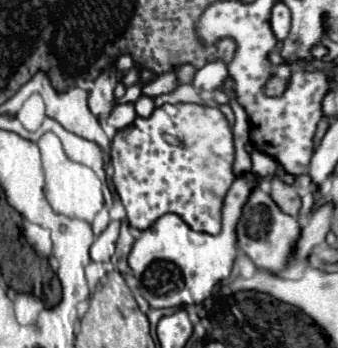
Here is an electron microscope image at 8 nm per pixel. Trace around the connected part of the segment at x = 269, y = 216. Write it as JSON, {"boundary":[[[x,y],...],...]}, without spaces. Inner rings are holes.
{"boundary":[[[257,187],[257,191],[253,191],[253,195],[249,197],[249,203],[243,207],[243,217],[241,217],[239,225],[237,225],[239,247],[253,259],[253,263],[259,269],[283,271],[283,269],[289,267],[293,247],[295,247],[299,235],[301,235],[301,227],[299,227],[297,219],[291,217],[291,215],[285,215],[273,203],[273,199],[265,191],[261,191]]]}

